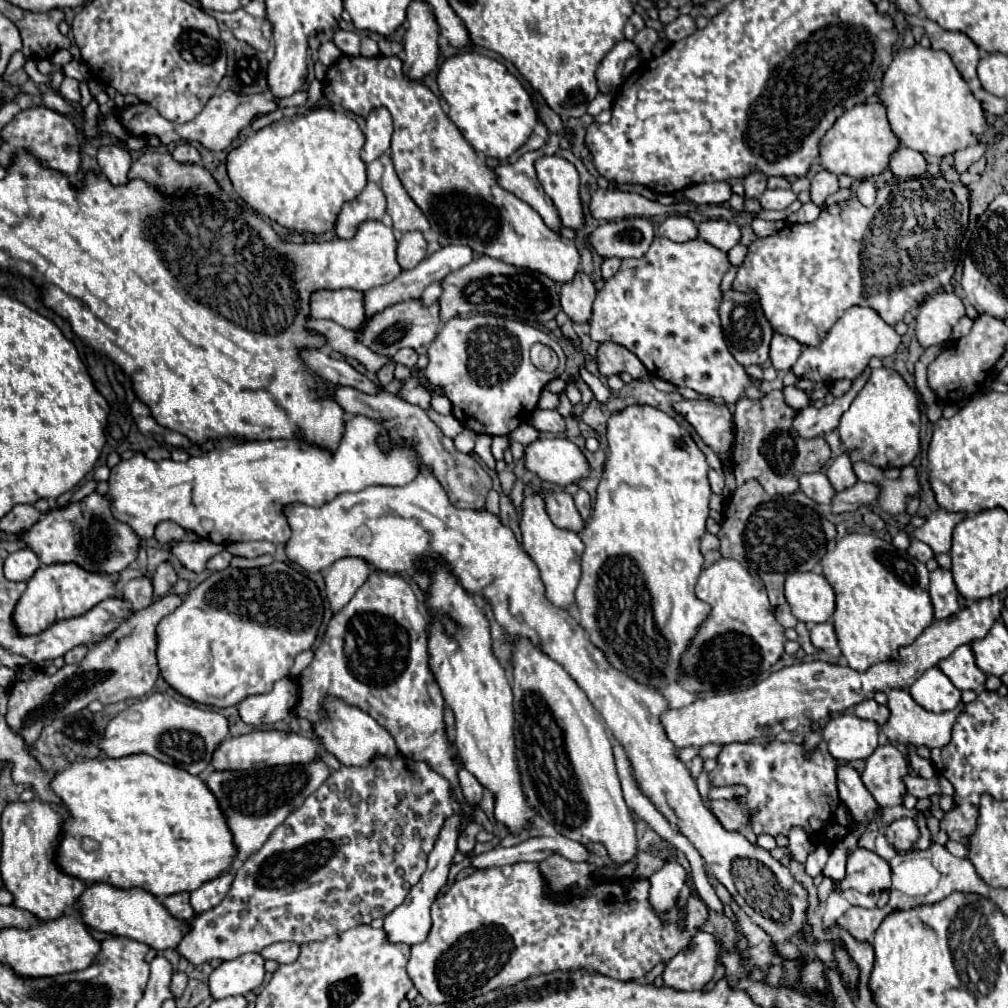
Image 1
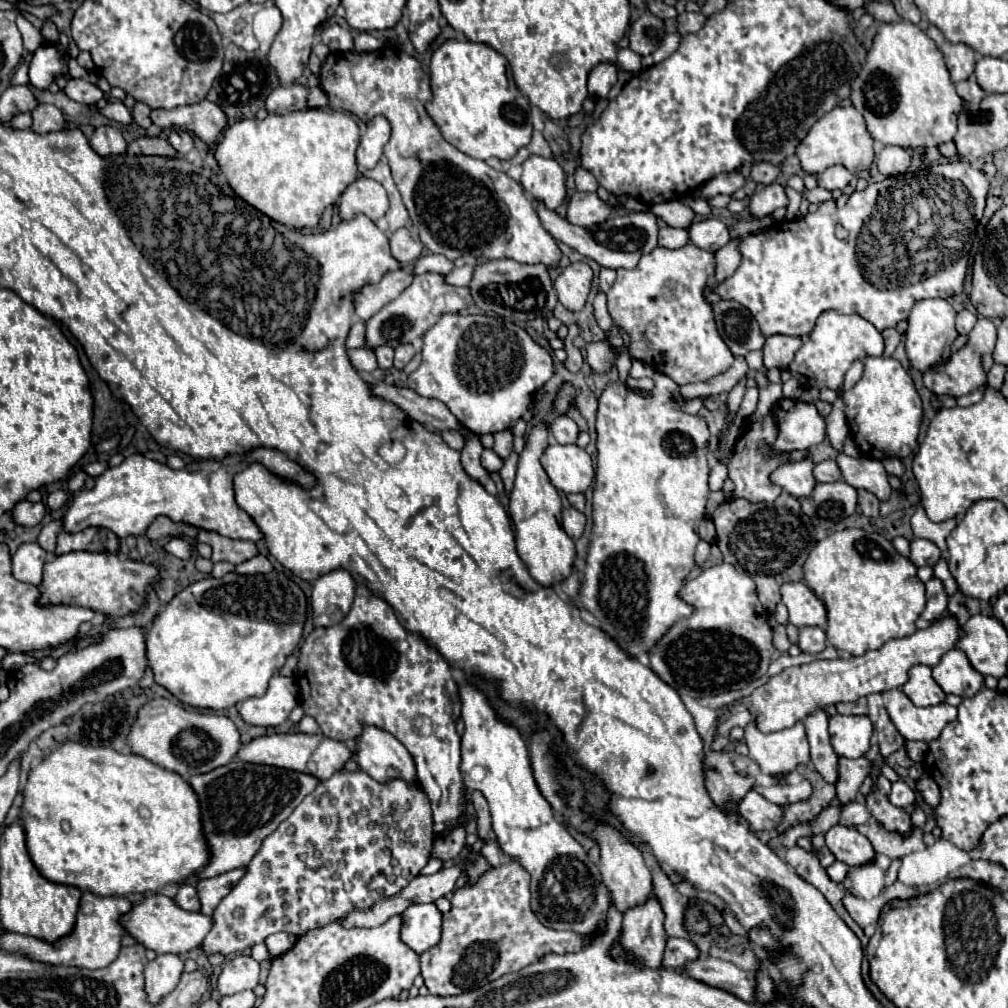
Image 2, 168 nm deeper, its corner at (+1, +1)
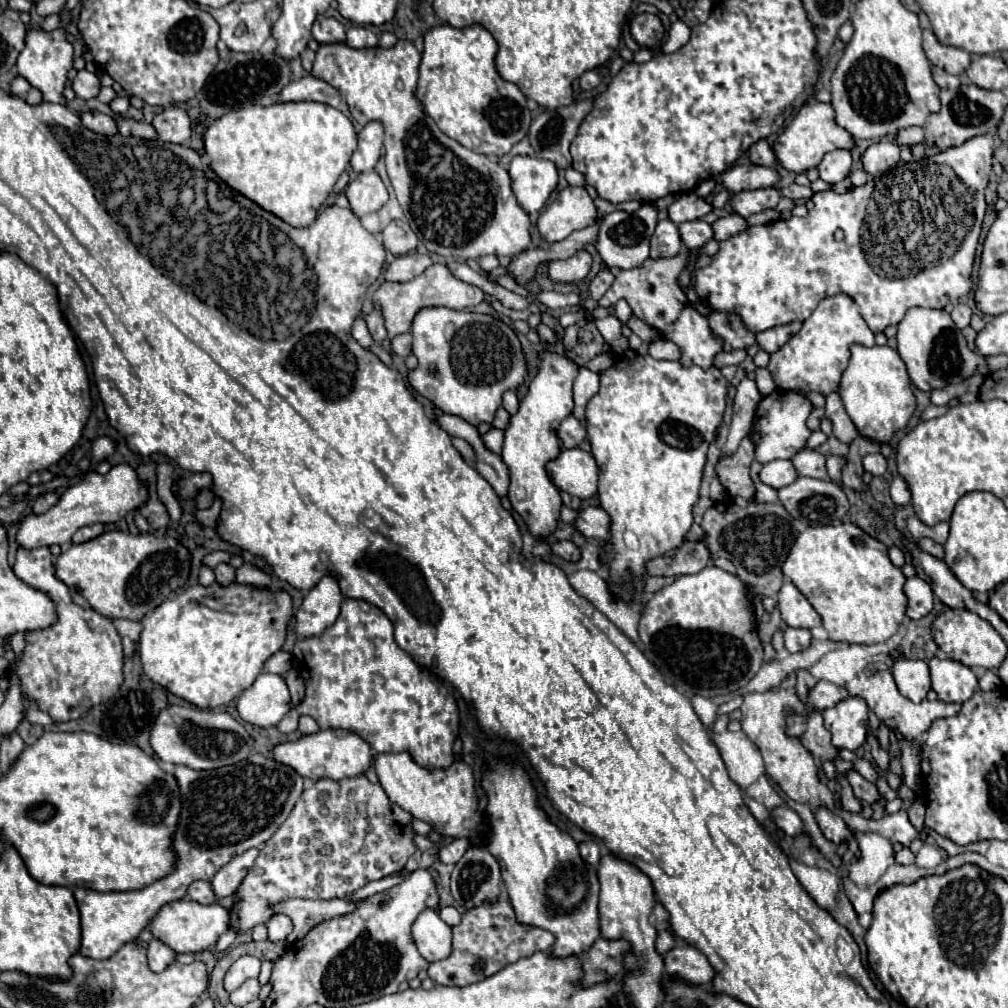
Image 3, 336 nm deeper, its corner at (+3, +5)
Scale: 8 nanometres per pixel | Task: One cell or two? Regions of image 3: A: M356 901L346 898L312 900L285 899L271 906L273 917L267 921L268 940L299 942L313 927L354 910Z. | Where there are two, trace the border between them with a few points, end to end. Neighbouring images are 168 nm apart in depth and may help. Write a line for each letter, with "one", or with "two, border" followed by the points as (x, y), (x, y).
A: two, border (273, 914), (283, 913), (291, 919), (292, 930), (289, 939)

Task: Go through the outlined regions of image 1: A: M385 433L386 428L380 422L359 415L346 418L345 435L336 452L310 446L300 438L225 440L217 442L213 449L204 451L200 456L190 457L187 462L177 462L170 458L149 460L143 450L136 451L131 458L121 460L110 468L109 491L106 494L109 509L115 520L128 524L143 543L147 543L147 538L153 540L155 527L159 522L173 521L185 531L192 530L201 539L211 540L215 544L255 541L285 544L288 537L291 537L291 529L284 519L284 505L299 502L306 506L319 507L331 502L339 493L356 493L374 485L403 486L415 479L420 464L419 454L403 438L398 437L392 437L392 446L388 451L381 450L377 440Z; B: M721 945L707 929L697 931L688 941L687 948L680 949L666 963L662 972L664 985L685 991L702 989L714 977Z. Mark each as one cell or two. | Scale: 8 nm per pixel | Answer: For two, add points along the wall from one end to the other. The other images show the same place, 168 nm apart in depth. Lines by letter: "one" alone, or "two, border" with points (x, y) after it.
A: one
B: one

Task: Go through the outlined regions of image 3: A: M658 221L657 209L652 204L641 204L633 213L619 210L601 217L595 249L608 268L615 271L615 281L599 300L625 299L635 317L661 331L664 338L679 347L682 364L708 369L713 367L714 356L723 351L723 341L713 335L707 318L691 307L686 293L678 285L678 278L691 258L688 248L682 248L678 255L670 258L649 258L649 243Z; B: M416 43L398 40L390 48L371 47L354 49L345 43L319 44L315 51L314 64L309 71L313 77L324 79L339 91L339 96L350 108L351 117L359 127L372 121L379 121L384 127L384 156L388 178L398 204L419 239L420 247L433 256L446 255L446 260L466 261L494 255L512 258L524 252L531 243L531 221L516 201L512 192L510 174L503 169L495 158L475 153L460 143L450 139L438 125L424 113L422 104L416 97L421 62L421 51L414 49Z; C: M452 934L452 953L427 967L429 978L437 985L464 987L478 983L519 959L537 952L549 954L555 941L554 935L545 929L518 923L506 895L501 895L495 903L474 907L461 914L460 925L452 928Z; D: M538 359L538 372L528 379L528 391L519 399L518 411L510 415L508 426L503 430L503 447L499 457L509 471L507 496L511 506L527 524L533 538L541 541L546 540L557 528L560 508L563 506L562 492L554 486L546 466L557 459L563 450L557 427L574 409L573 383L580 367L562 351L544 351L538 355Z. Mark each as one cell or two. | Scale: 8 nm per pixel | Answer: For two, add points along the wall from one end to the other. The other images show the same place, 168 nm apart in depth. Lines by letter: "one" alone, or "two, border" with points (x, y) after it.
A: two, border (649, 258), (638, 267), (617, 269), (615, 271)
B: one
C: one
D: one

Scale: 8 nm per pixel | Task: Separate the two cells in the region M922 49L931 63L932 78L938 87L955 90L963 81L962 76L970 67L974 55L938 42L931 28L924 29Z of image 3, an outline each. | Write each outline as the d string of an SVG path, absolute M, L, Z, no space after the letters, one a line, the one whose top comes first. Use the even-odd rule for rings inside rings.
M931 28L923 30L922 49L931 66L959 77L964 76L974 58L974 55L964 49L939 43Z
M931 66L932 78L938 87L955 90L960 87L963 81L962 77L949 75L948 72L941 70L939 67Z

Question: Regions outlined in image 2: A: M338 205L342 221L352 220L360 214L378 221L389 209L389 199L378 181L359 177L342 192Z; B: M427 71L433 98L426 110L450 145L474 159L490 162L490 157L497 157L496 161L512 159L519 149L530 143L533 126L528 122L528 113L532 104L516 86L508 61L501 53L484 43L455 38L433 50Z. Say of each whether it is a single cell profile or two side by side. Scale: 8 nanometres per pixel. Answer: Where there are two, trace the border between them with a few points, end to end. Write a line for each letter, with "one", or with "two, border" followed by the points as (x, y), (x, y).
A: one
B: one

